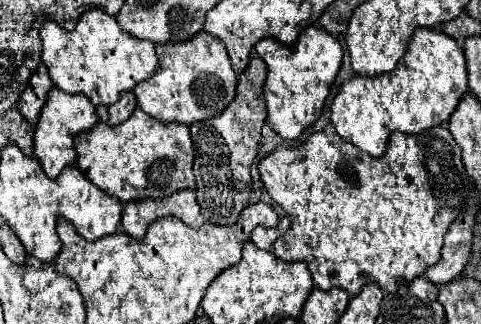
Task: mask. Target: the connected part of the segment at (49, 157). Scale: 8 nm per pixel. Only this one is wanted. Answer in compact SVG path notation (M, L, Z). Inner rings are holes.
M53 87L49 91L49 97L39 113L39 121L35 125L35 135L33 135L33 151L39 163L43 165L45 173L55 179L67 165L75 163L75 147L73 147L73 137L81 131L91 129L97 123L97 113L93 103L85 99L85 95L69 95L63 93L61 89Z

